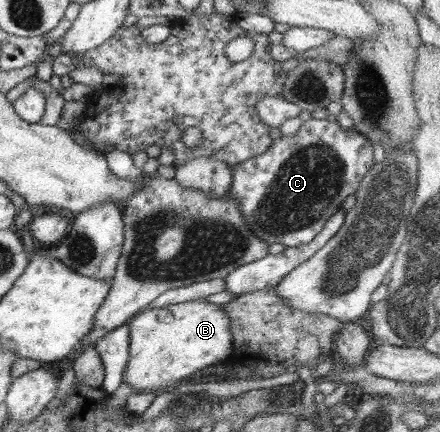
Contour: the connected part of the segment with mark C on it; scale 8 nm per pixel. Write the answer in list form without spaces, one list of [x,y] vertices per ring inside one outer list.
[[[308,119],[304,121],[298,132],[292,136],[283,136],[272,140],[272,145],[264,153],[256,155],[250,159],[244,160],[234,166],[233,169],[233,181],[231,183],[231,188],[229,189],[230,196],[234,200],[238,200],[240,204],[240,210],[244,214],[244,220],[248,224],[248,228],[256,234],[257,238],[268,242],[268,245],[272,243],[283,243],[285,247],[298,247],[304,244],[310,243],[312,239],[320,233],[320,230],[324,227],[324,224],[334,215],[338,210],[341,209],[342,201],[348,197],[350,194],[354,194],[357,189],[360,187],[360,182],[362,178],[370,171],[372,166],[376,165],[373,153],[373,145],[366,136],[356,132],[356,129],[342,129],[339,123],[332,123],[326,119]]]

